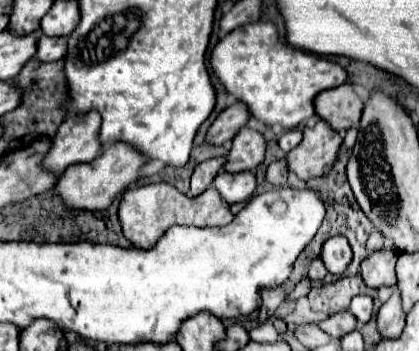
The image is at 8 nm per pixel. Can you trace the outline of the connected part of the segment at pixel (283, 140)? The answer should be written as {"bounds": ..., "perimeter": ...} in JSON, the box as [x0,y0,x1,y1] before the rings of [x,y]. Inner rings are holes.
{"bounds":[280,128,302,154],"perimeter":[[[294,128],[294,130],[288,130],[288,132],[284,132],[282,136],[280,136],[280,148],[288,154],[298,142],[302,140],[302,128]]]}

